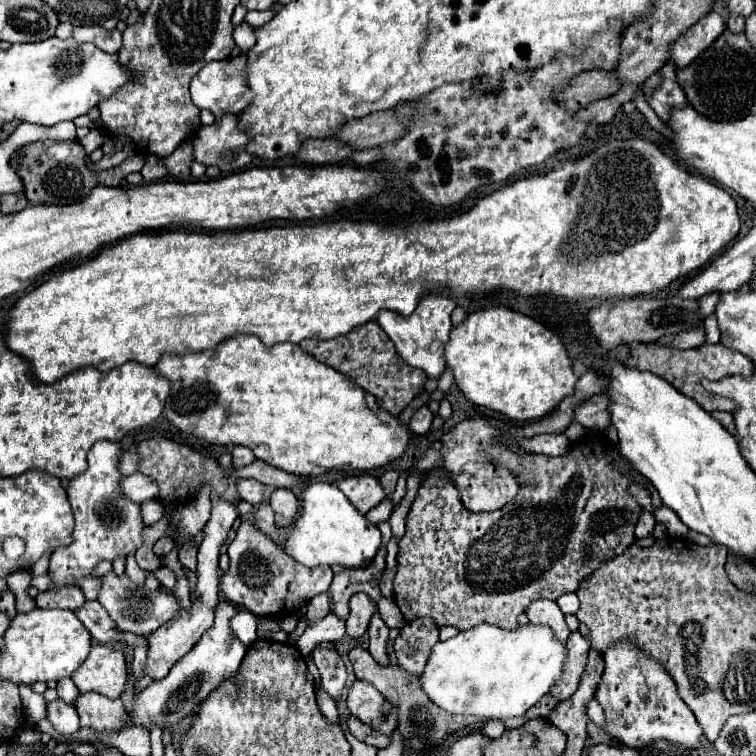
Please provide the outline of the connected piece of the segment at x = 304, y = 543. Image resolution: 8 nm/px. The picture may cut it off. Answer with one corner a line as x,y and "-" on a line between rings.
308,481
302,487
300,513
288,531
284,551
306,567
334,563
340,563
344,567
358,567
360,563
372,559
378,553
380,539
380,529
368,523
364,515
356,511
356,507
340,493
336,485

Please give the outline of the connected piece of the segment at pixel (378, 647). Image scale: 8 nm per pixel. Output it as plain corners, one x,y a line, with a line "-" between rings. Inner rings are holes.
376,613
374,619
370,621
368,635
370,635
370,649
368,649
368,651
372,653
372,657
374,657
380,665
390,665
388,651
386,651
386,645
388,645
388,627
386,627
386,623
380,619
378,613

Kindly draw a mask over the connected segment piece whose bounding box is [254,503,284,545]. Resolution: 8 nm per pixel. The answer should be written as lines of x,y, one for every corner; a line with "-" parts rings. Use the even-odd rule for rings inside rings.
260,503
258,507
256,507
256,511
254,511
254,521
256,521
256,525
266,533
266,535
270,535
278,545
282,545
282,537
278,537
278,531
276,531
276,525
274,525
274,511
270,509
270,505
268,503

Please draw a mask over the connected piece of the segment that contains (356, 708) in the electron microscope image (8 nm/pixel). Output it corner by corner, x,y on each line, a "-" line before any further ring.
356,679
348,689
348,709
354,717
384,735
392,735
398,727
398,709
366,681

